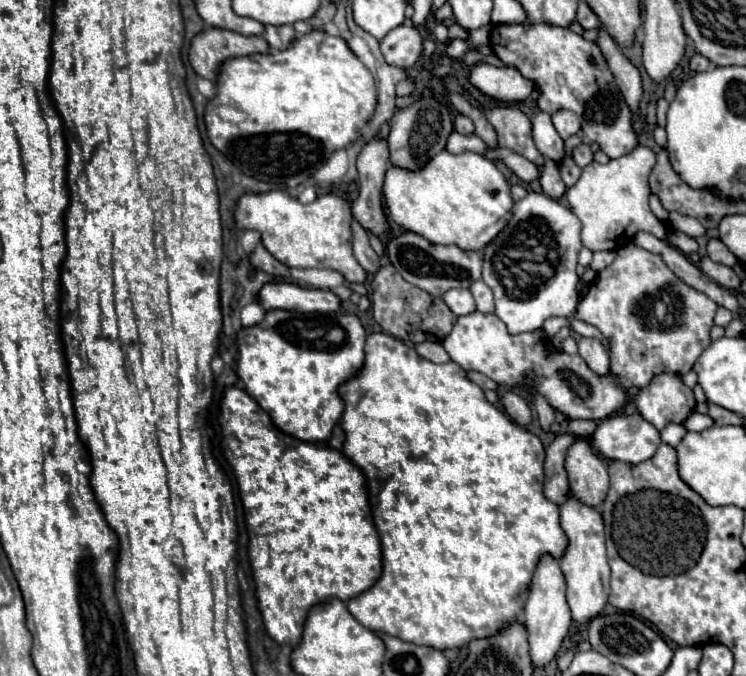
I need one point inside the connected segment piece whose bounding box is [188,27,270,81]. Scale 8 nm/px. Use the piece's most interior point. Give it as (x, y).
(208, 48)

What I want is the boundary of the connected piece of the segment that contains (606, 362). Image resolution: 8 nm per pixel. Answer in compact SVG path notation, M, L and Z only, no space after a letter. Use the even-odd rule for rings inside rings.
M582 337L578 341L578 355L586 361L586 365L600 377L610 373L610 357L604 351L604 345L598 339L586 339Z

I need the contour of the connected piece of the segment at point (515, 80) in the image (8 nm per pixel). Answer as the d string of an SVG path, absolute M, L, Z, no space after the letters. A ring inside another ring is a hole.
M490 63L476 65L470 73L470 83L484 95L506 103L524 101L534 89L534 81L522 77L516 67L494 67Z

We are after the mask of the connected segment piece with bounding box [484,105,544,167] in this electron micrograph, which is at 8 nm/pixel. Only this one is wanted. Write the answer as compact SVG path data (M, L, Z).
M494 105L484 111L486 119L498 133L498 145L508 147L520 155L524 155L534 165L542 167L544 159L540 151L534 147L530 135L530 119L514 105Z

